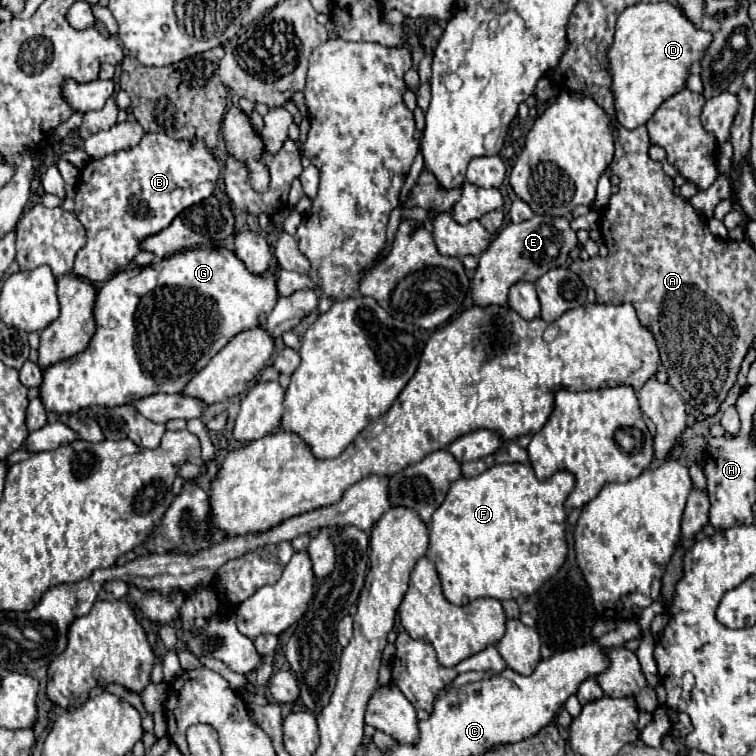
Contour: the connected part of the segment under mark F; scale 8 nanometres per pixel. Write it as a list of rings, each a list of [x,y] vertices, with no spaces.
[[[525,463],[493,465],[477,477],[461,477],[451,483],[443,505],[431,517],[427,549],[427,557],[437,567],[443,595],[455,605],[465,605],[479,597],[505,601],[535,593],[559,571],[567,557],[567,511],[563,503],[573,487],[575,477],[569,471],[557,471],[549,479],[539,481],[533,467]]]

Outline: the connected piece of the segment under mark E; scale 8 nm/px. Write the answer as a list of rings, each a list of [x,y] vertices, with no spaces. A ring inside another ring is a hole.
[[[535,215],[523,223],[509,223],[479,257],[479,267],[471,281],[475,303],[507,303],[507,291],[517,281],[537,281],[549,269],[567,263],[577,235],[565,217]]]

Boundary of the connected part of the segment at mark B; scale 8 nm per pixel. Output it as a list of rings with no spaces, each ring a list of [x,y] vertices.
[[[147,133],[141,139],[139,147],[133,147],[131,151],[117,151],[101,159],[91,159],[81,171],[75,195],[75,215],[87,231],[87,243],[77,251],[75,257],[75,275],[91,283],[101,283],[113,277],[117,271],[125,269],[139,253],[139,239],[159,233],[183,209],[207,199],[215,189],[217,177],[219,163],[211,155],[203,139],[175,141],[167,133]]]

